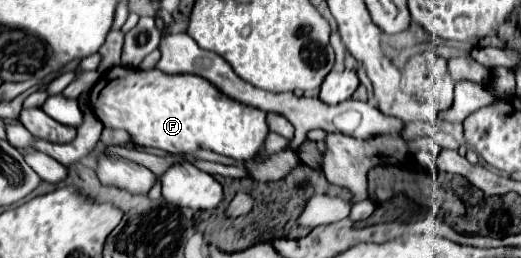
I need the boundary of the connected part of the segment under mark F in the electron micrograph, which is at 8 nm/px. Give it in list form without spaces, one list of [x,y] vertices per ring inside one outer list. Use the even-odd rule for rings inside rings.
[[[109,69],[93,87],[93,109],[103,125],[125,129],[135,145],[173,155],[209,149],[237,161],[249,161],[259,155],[269,135],[263,111],[223,95],[199,75],[169,75],[159,69]]]

